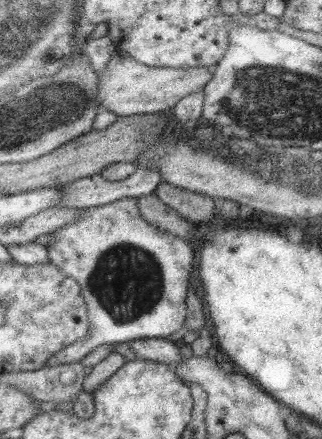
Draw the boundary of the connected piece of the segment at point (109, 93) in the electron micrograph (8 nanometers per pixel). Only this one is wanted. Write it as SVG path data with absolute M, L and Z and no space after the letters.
M115 49L110 53L104 71L97 72L96 100L101 111L110 110L117 116L168 112L179 99L203 89L213 76L212 70L206 66L178 69L148 67Z

